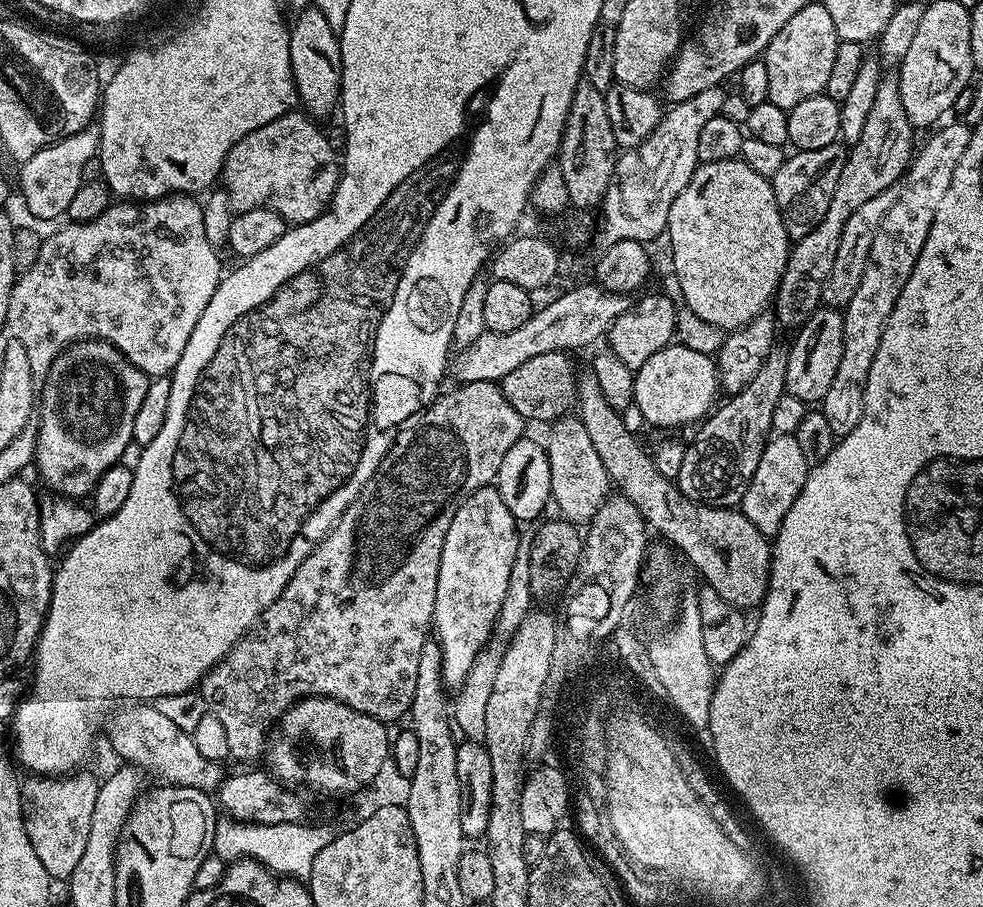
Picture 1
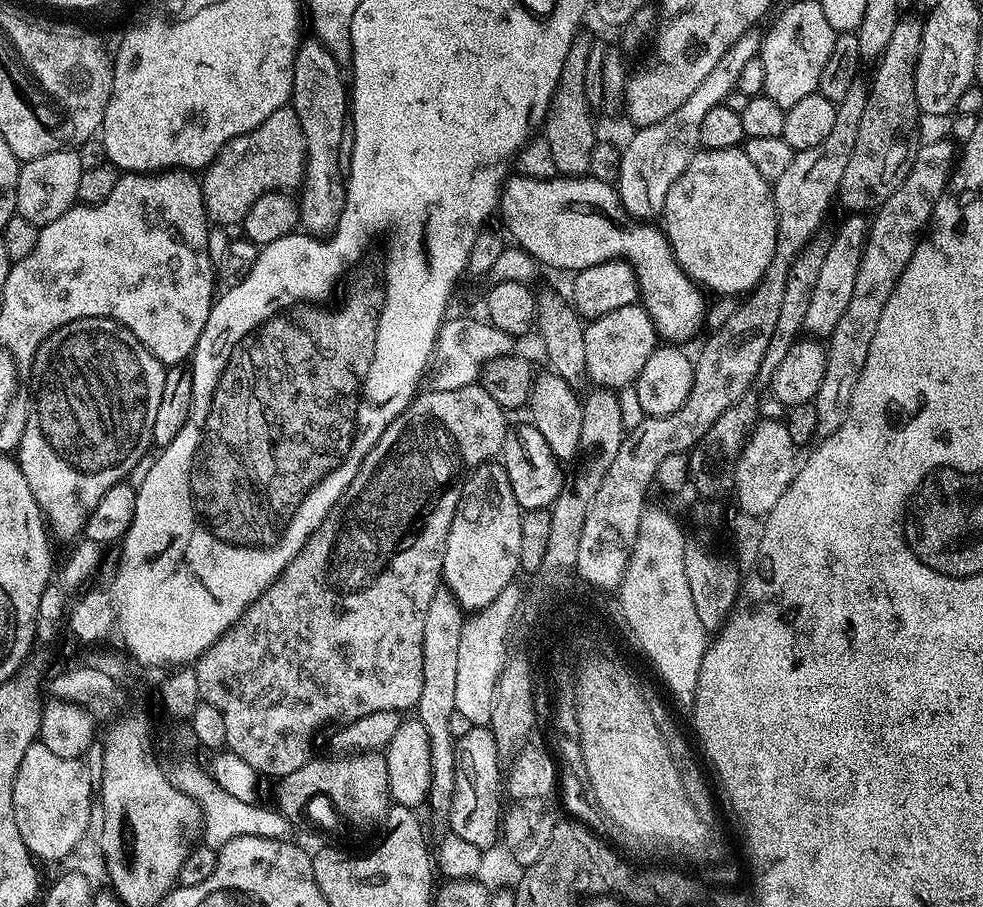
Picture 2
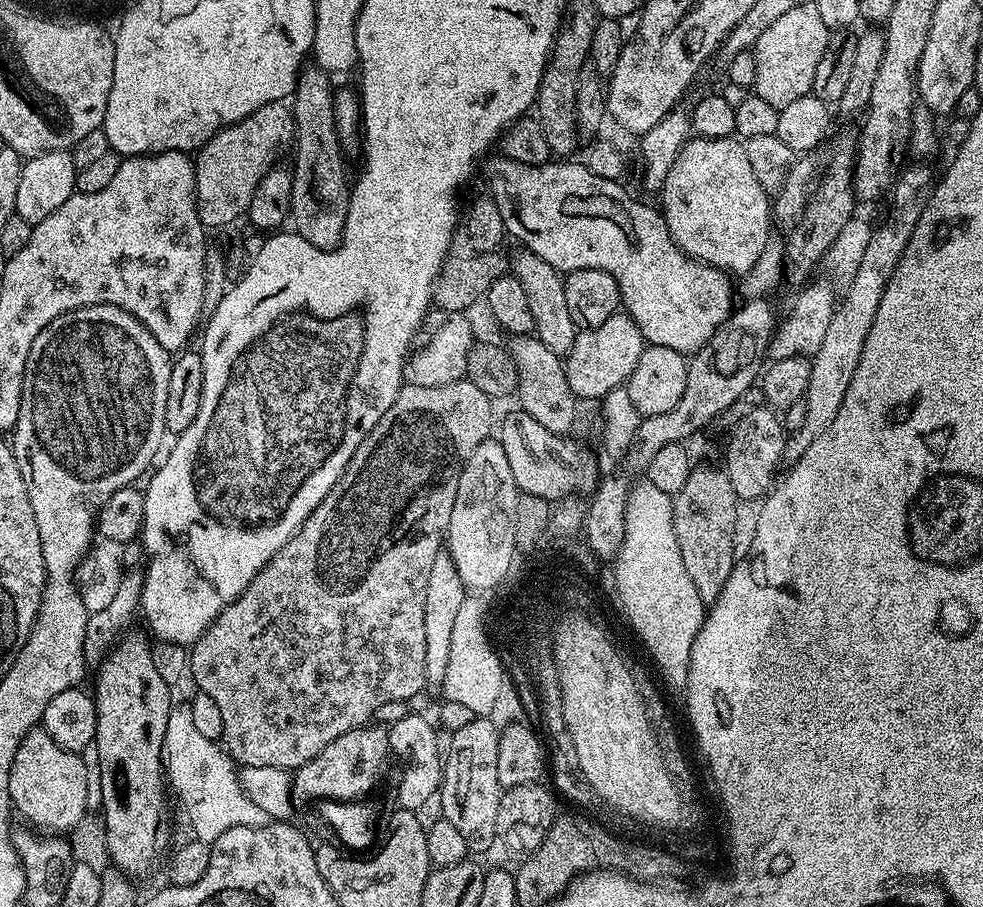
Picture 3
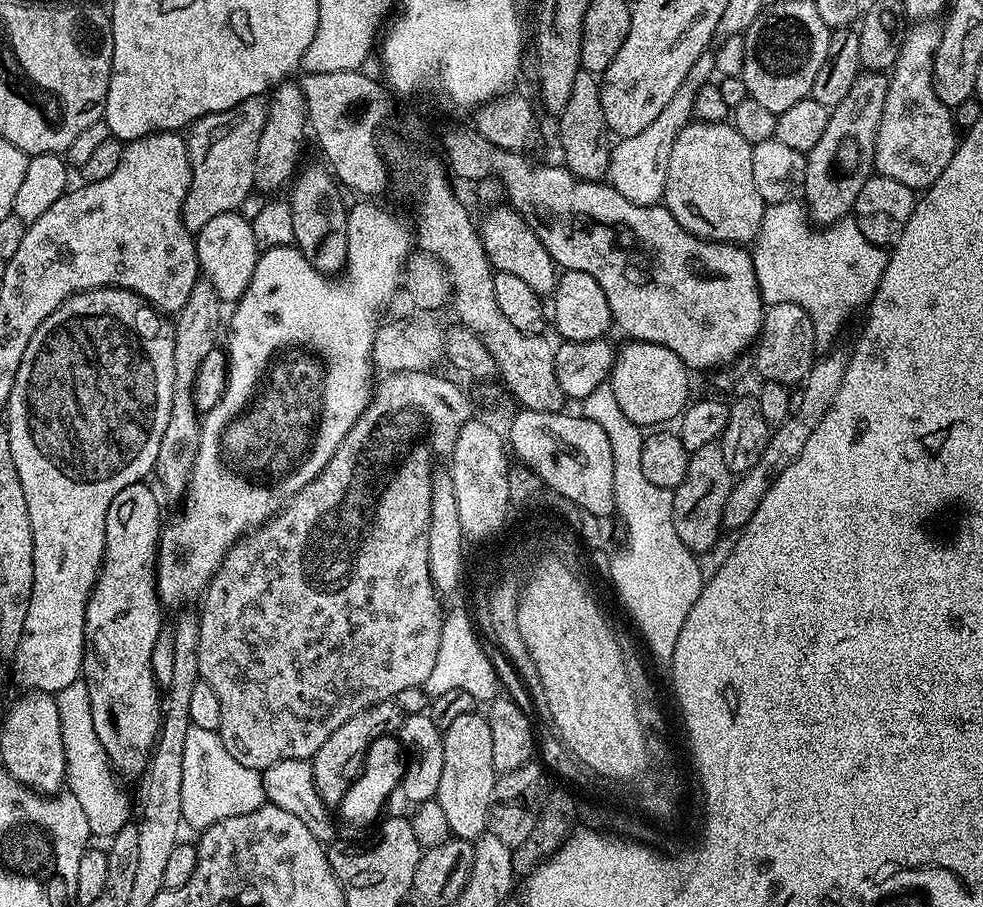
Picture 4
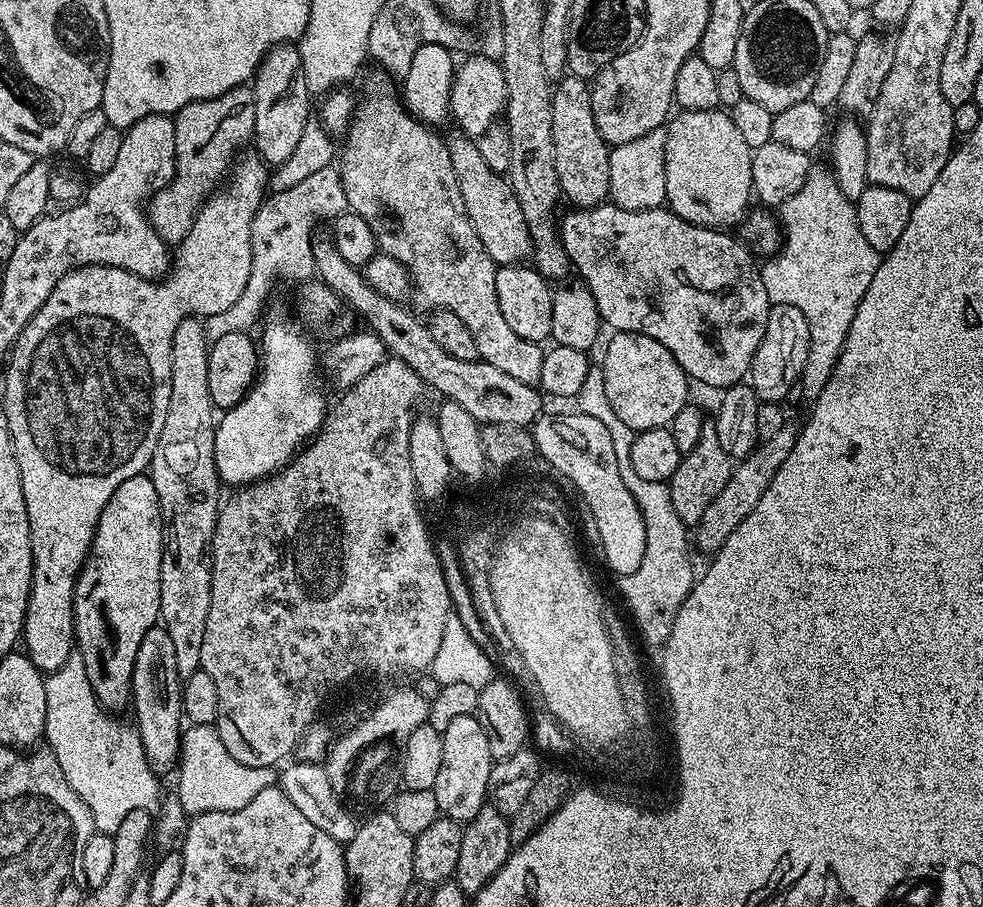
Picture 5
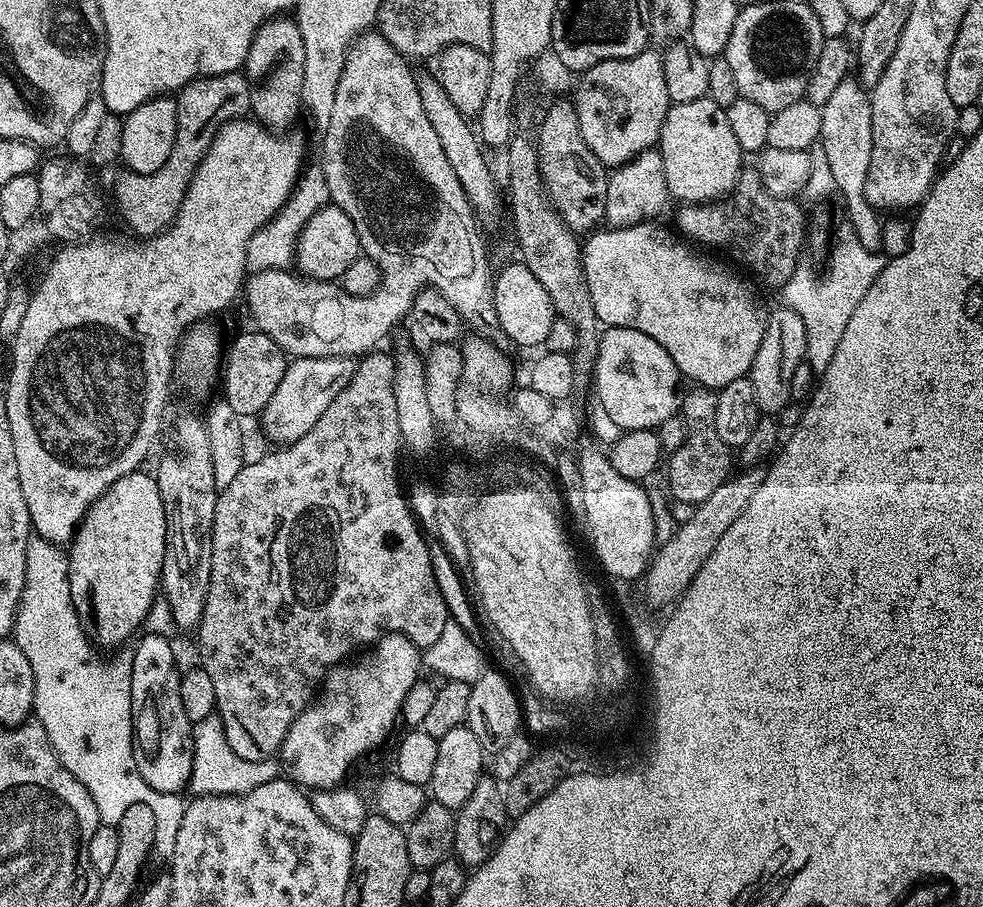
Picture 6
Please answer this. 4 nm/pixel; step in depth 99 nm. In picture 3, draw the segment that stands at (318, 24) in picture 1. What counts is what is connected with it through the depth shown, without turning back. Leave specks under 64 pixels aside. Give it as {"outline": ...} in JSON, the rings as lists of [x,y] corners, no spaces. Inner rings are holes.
{"outline":[[[305,66],[296,79],[296,91],[290,100],[294,121],[294,149],[296,165],[291,165],[292,174],[292,214],[294,231],[310,246],[331,252],[342,242],[350,180],[344,177],[344,152],[342,141],[335,128],[335,98],[333,77],[323,68]]]}

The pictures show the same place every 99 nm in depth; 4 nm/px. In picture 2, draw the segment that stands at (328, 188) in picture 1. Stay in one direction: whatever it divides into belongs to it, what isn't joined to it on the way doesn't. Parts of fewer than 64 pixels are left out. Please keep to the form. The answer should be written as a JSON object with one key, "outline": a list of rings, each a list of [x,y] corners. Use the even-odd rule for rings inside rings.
{"outline":[[[285,106],[274,110],[262,126],[234,138],[226,147],[212,159],[211,164],[202,172],[202,187],[204,189],[204,208],[208,211],[209,221],[220,226],[228,224],[239,225],[244,219],[244,215],[262,198],[262,194],[267,192],[291,193],[299,189],[304,182],[304,163],[308,161],[308,151],[306,150],[306,138],[302,138],[302,126],[298,122],[298,114],[290,106]]]}

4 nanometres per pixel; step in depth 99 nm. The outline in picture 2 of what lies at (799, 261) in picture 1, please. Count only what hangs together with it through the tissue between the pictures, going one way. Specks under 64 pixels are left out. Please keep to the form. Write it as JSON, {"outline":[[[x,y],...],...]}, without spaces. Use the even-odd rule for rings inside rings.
{"outline":[[[918,19],[901,20],[894,26],[894,34],[886,46],[886,50],[875,61],[876,73],[872,76],[872,85],[867,85],[866,110],[862,110],[862,122],[858,122],[858,139],[854,142],[854,151],[850,153],[850,162],[846,165],[846,171],[842,174],[842,182],[836,191],[838,204],[841,204],[848,214],[868,214],[879,208],[898,186],[910,174],[910,166],[916,157],[918,139],[916,140],[916,127],[922,121],[922,113],[916,95],[914,94],[914,74],[916,73],[916,62],[920,53],[920,39],[922,38],[922,24]]]}

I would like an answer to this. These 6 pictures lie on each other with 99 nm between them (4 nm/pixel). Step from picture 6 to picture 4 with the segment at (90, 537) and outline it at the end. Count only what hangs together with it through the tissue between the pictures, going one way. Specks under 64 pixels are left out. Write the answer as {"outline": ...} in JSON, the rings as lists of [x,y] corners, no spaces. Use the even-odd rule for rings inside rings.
{"outline":[[[147,483],[131,484],[126,486],[110,502],[110,510],[106,514],[106,546],[104,547],[104,562],[100,566],[100,574],[96,577],[96,585],[92,587],[92,593],[88,595],[88,605],[86,606],[86,626],[84,627],[84,671],[82,679],[84,685],[90,690],[90,714],[94,718],[94,734],[98,734],[98,742],[102,742],[102,748],[106,750],[108,761],[113,769],[121,777],[137,776],[143,777],[148,771],[148,761],[152,759],[152,749],[156,747],[156,741],[160,735],[160,722],[162,719],[162,688],[158,683],[155,672],[151,668],[151,654],[154,651],[154,644],[162,633],[164,620],[160,617],[162,605],[160,603],[160,593],[156,590],[156,565],[158,563],[158,545],[160,543],[160,504],[156,501],[156,496],[147,488]]]}

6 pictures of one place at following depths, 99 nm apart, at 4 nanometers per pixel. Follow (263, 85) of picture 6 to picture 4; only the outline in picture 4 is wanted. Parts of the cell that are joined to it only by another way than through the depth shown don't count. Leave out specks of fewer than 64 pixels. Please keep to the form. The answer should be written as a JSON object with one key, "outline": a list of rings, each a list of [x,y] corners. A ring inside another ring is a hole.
{"outline":[[[285,82],[276,85],[268,100],[266,130],[262,130],[262,139],[258,142],[256,169],[254,170],[257,193],[276,192],[279,188],[289,187],[301,167],[300,151],[304,148],[304,132],[306,134],[308,131],[307,102],[299,83]]]}

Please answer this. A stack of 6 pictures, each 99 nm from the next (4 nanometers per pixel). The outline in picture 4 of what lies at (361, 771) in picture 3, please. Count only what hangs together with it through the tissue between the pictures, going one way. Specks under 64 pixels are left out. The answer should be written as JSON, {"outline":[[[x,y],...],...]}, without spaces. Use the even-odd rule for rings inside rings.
{"outline":[[[391,703],[375,704],[350,718],[350,722],[342,722],[326,742],[311,758],[314,786],[322,802],[327,806],[339,805],[352,783],[358,779],[364,764],[367,750],[375,739],[395,733],[398,728],[398,712]]]}

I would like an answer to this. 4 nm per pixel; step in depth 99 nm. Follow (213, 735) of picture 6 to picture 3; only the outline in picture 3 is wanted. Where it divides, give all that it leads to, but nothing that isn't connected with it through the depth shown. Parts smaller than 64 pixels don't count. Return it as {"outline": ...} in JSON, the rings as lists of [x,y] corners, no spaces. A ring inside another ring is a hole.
{"outline":[[[173,703],[166,722],[166,738],[162,763],[167,783],[176,791],[184,812],[188,815],[191,835],[212,845],[226,830],[234,826],[262,826],[269,823],[265,811],[250,798],[240,784],[237,765],[217,741],[206,738],[194,727],[190,703]]]}

